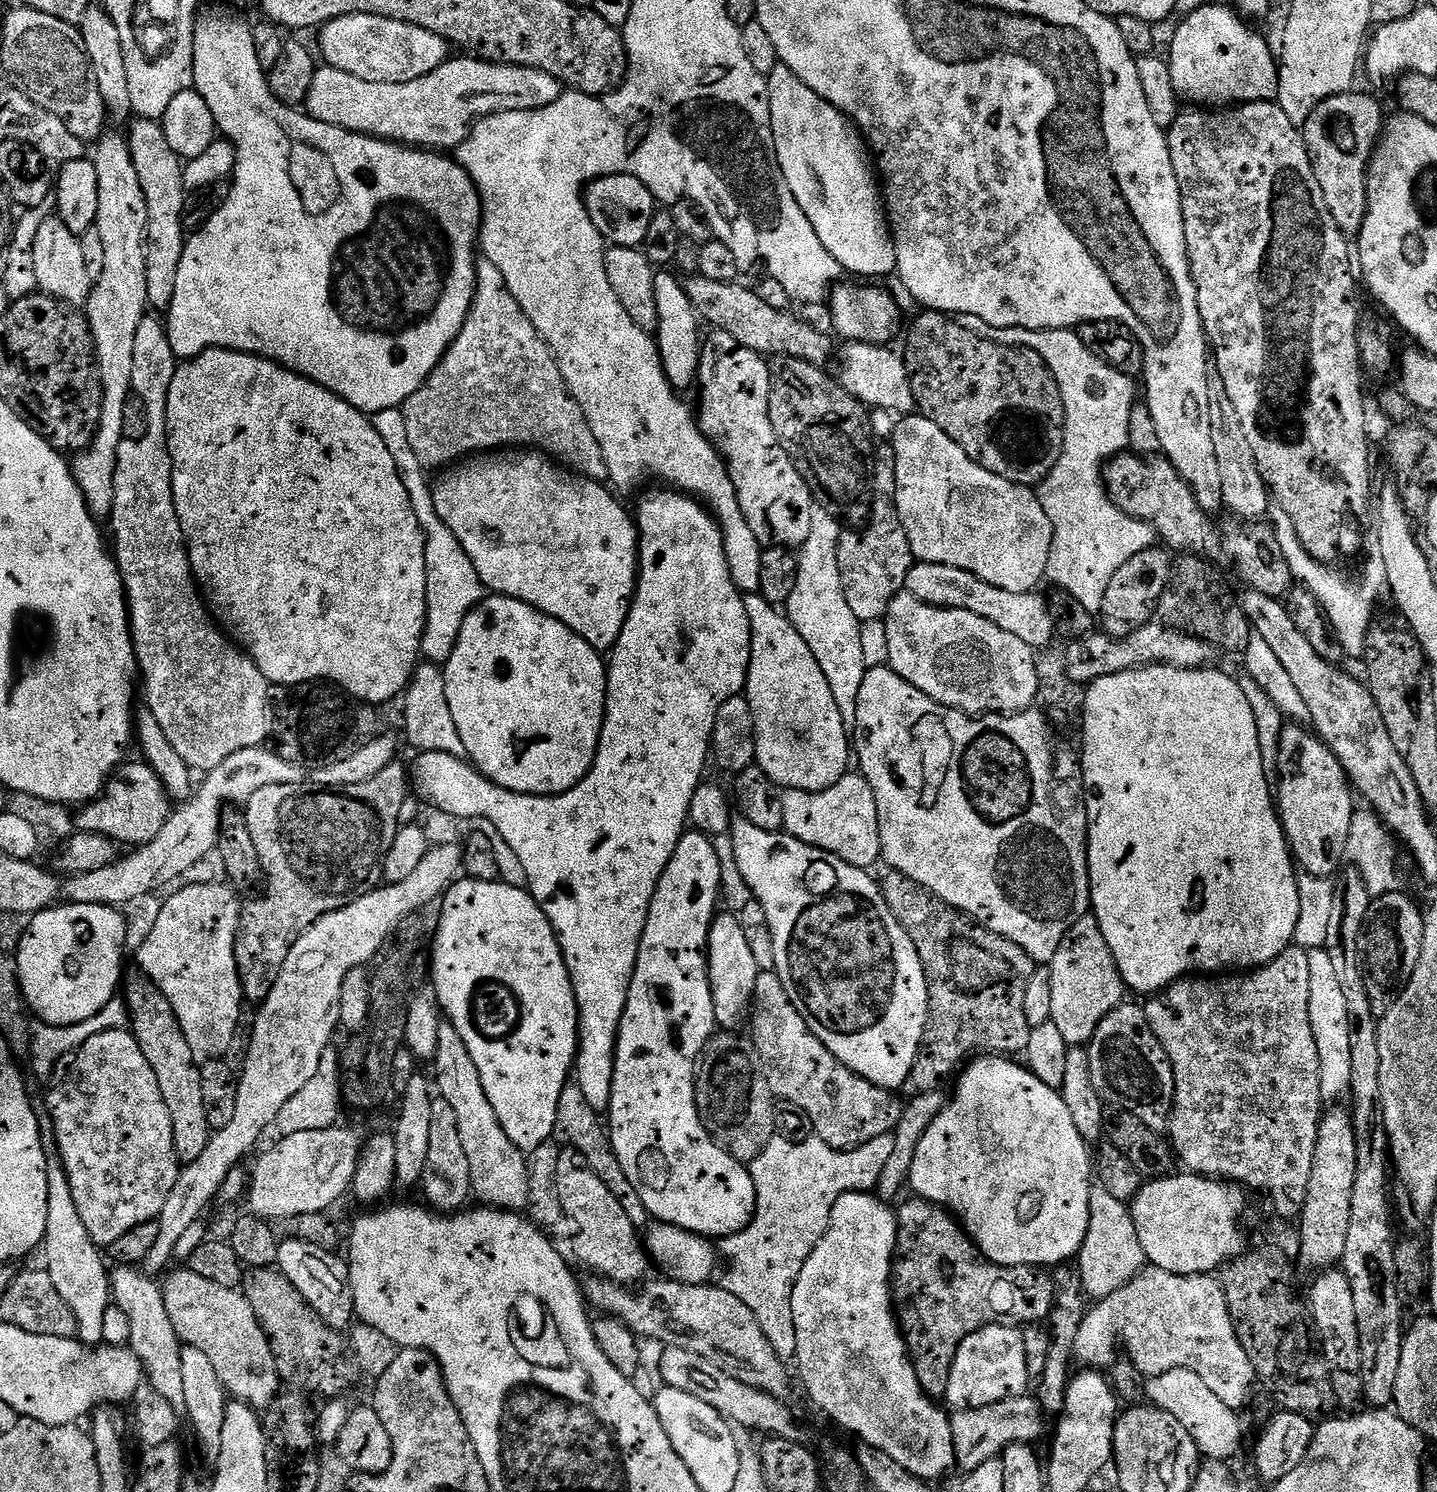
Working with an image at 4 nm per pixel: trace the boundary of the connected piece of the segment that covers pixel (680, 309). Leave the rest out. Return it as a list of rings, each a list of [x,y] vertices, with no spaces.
[[[668,270],[657,271],[654,278],[654,298],[658,300],[658,326],[654,333],[656,349],[660,352],[660,361],[664,373],[672,387],[683,390],[697,383],[700,366],[700,350],[702,347],[701,321],[696,314],[696,308],[690,302],[683,283],[668,273]]]

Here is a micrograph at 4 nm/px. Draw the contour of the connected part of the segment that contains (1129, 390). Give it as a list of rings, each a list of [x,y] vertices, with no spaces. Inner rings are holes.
[[[985,327],[982,334],[999,344],[1034,350],[1054,374],[1058,390],[1062,390],[1064,445],[1056,465],[1038,488],[1040,501],[1052,523],[1047,579],[1053,580],[1059,591],[1074,594],[1088,612],[1099,613],[1114,570],[1130,562],[1134,554],[1153,547],[1158,540],[1150,525],[1118,510],[1104,489],[1102,469],[1106,461],[1128,448],[1130,410],[1138,403],[1133,377],[1090,354],[1075,330]]]

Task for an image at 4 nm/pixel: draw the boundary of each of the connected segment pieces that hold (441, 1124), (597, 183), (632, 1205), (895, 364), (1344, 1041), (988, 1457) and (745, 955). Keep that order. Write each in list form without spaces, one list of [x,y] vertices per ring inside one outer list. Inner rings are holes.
[[[439,1098],[433,1099],[430,1106],[430,1155],[426,1158],[426,1170],[422,1181],[424,1196],[429,1205],[441,1214],[455,1214],[465,1207],[469,1199],[473,1199],[472,1179],[470,1178],[470,1161],[466,1159],[466,1149],[462,1147],[462,1137],[458,1130],[458,1117],[450,1106],[450,1102]]]
[[[614,174],[613,176],[599,176],[584,189],[584,205],[590,214],[590,222],[598,226],[605,241],[612,246],[626,246],[627,248],[640,248],[646,238],[646,230],[650,230],[652,215],[658,211],[658,201],[650,194],[647,184],[638,178],[626,174]]]
[[[569,1082],[558,1098],[554,1136],[557,1141],[561,1140],[559,1143],[563,1147],[574,1148],[583,1154],[590,1170],[594,1170],[594,1174],[598,1174],[598,1178],[602,1178],[606,1190],[610,1190],[610,1194],[614,1194],[614,1198],[618,1198],[622,1210],[626,1210],[626,1215],[630,1217],[630,1222],[637,1230],[643,1229],[649,1223],[648,1211],[642,1198],[638,1198],[638,1190],[634,1190],[634,1182],[630,1182],[630,1178],[626,1178],[626,1170],[622,1170],[622,1166],[618,1162],[618,1154],[614,1154],[612,1137],[601,1113],[596,1112],[594,1106],[590,1106],[590,1102],[586,1102],[586,1094],[582,1094],[579,1084],[575,1082]]]
[[[844,342],[839,345],[838,356],[840,352],[840,372],[838,371],[838,383],[861,404],[869,409],[881,408],[884,412],[900,412],[896,414],[908,414],[916,408],[916,399],[914,390],[910,390],[910,378],[904,365],[903,355],[896,352],[892,346],[882,344],[862,344],[859,342]]]
[[[1324,954],[1310,955],[1310,1022],[1314,1030],[1314,1042],[1318,1042],[1320,1059],[1320,1099],[1336,1102],[1340,1095],[1347,1093],[1352,1086],[1350,1066],[1350,1030],[1346,1018],[1346,1001],[1342,999],[1342,986],[1334,978]],[[1332,1100],[1332,1101],[1328,1101]]]
[[[1032,1394],[1006,1398],[1002,1402],[994,1402],[990,1406],[971,1408],[965,1412],[953,1411],[952,1437],[954,1438],[954,1454],[956,1468],[961,1473],[972,1472],[982,1462],[990,1462],[1003,1456],[1011,1444],[1032,1444],[1044,1432],[1046,1413],[1037,1397]]]
[[[736,914],[717,915],[708,935],[708,980],[712,983],[712,1001],[716,1023],[725,1033],[732,1034],[749,1023],[752,1015],[754,982],[761,972],[754,962],[754,953],[746,943],[746,933]]]

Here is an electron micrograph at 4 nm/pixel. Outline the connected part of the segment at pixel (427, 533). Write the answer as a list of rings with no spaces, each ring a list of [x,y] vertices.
[[[400,408],[382,410],[371,417],[371,422],[382,437],[382,442],[386,442],[386,450],[390,450],[394,466],[398,466],[402,486],[406,486],[406,494],[410,494],[414,514],[418,514],[418,522],[422,526],[426,546],[426,626],[420,655],[429,664],[443,666],[448,663],[450,654],[454,654],[458,634],[462,634],[462,622],[466,622],[477,604],[485,599],[486,589],[478,578],[478,570],[474,570],[474,562],[470,562],[470,554],[462,550],[462,542],[454,538],[454,530],[450,530],[450,526],[438,518],[438,510],[434,510],[430,476],[418,462],[414,446],[410,446],[403,411]]]

